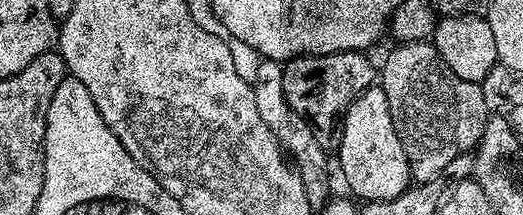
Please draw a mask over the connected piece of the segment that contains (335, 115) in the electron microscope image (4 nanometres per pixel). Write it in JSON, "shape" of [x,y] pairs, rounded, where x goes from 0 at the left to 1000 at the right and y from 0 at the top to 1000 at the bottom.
{"shape":[[[685,233],[642,251],[589,251],[577,270],[554,274],[541,307],[545,460],[595,572],[604,651],[620,688],[642,674],[652,553],[673,465],[719,377],[719,293],[715,307],[702,265],[700,247]]]}

